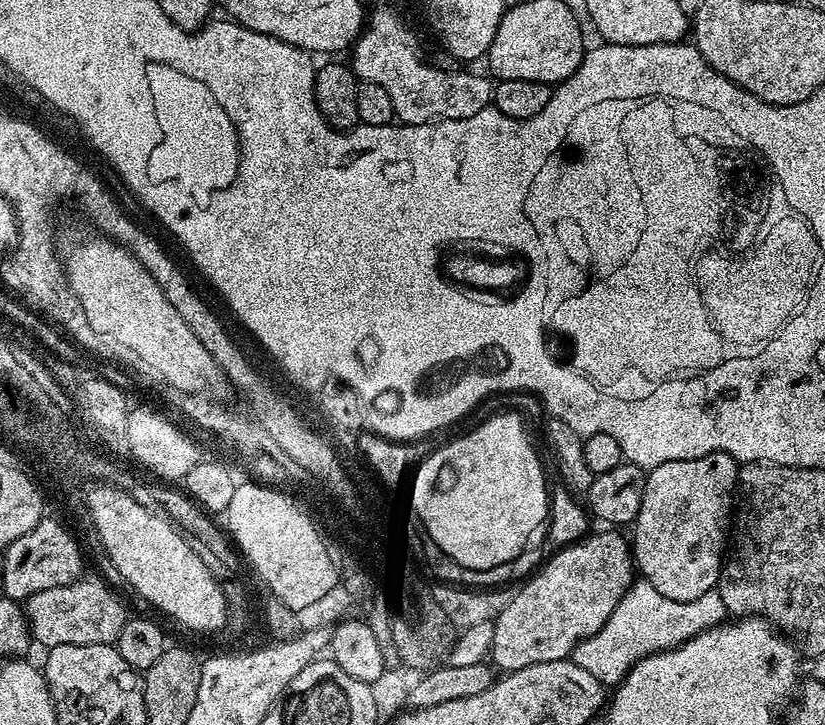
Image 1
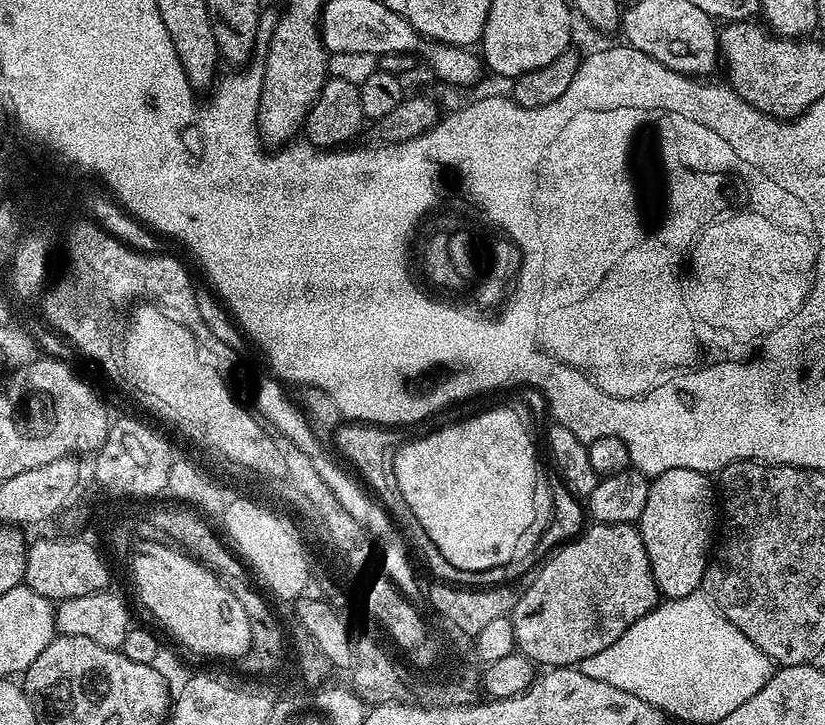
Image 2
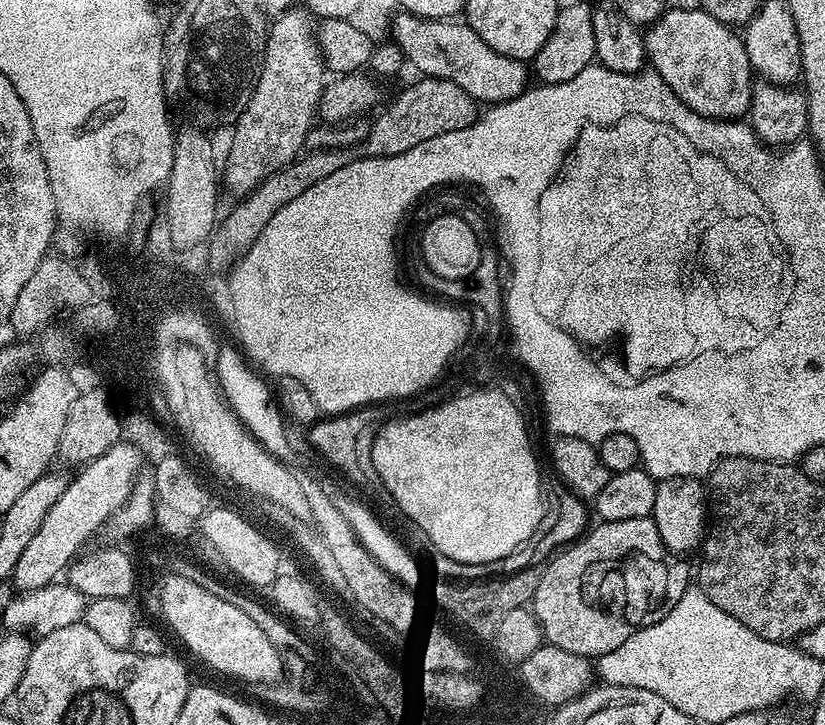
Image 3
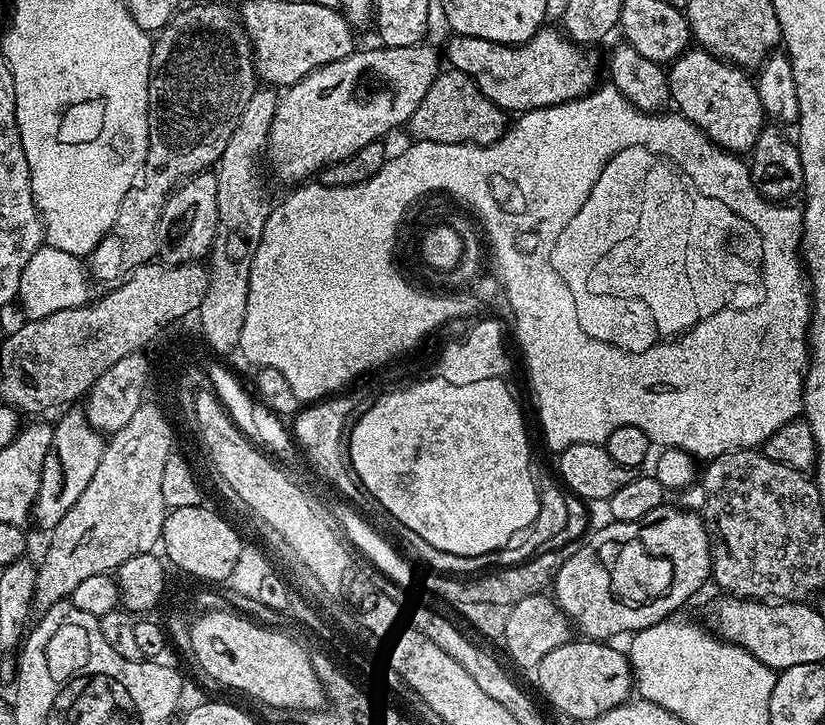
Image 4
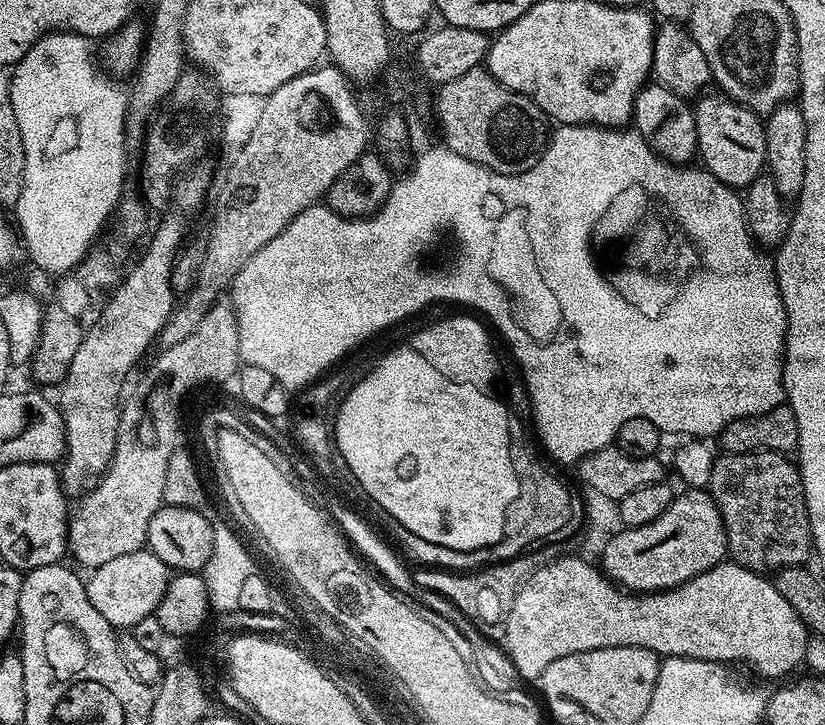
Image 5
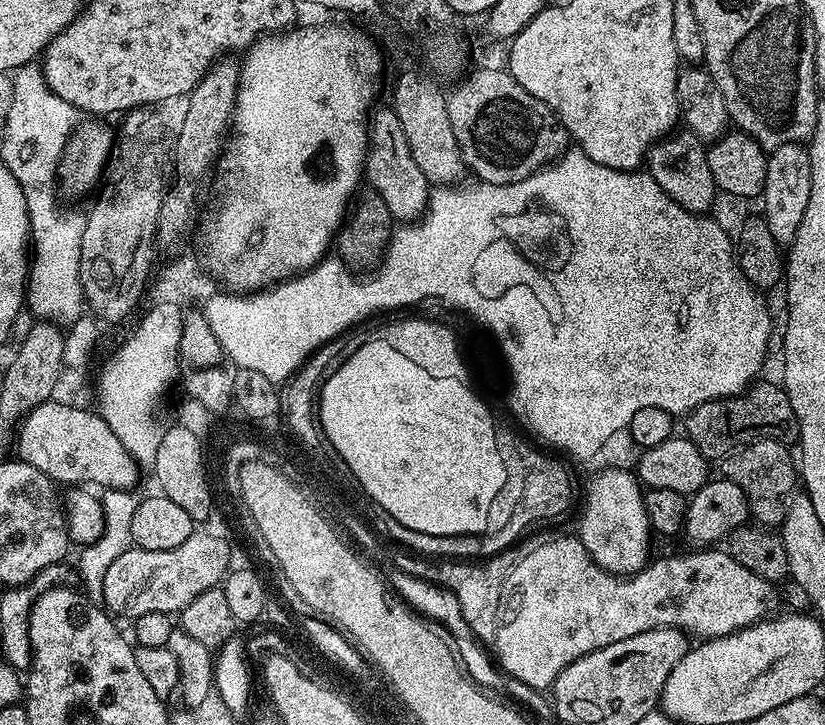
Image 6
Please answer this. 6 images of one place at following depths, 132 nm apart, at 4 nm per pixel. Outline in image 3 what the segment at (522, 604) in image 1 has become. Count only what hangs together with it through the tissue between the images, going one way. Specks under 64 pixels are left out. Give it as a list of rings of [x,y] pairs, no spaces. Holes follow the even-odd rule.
[[[651,516],[597,525],[547,561],[530,605],[547,643],[589,658],[618,650],[626,638],[666,618],[690,586],[687,559],[665,546]]]

